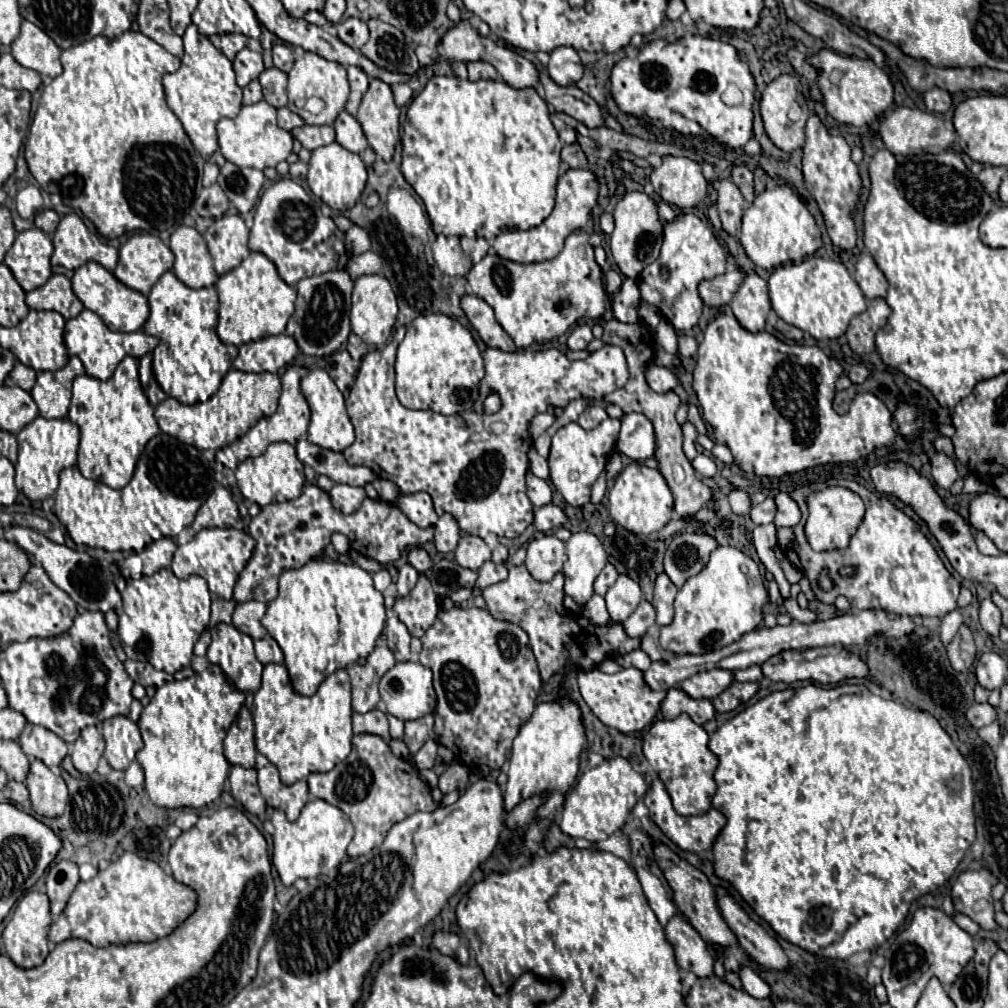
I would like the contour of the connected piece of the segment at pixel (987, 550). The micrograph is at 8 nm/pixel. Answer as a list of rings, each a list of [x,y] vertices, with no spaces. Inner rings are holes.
[[[977,533],[977,537],[975,537],[975,541],[977,541],[977,547],[979,547],[979,551],[983,553],[983,555],[999,555],[1001,551],[995,547],[995,543],[991,541],[991,539],[987,539],[987,535],[985,533]]]

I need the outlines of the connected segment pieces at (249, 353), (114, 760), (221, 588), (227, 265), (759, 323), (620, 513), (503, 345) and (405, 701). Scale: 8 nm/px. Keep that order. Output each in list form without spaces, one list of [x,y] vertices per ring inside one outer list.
[[[271,335],[241,345],[239,355],[233,361],[233,369],[253,373],[277,373],[277,369],[289,365],[297,353],[299,347],[295,339],[291,339],[289,335]]]
[[[111,717],[105,719],[101,725],[101,735],[105,739],[105,753],[103,757],[113,769],[127,769],[133,753],[141,749],[141,733],[137,725],[129,717]]]
[[[203,529],[199,531],[189,543],[179,545],[175,555],[173,555],[173,565],[171,571],[179,577],[185,579],[187,575],[199,575],[207,581],[209,591],[215,593],[217,597],[231,599],[235,581],[247,561],[251,559],[253,553],[253,539],[249,533],[239,531],[239,529]]]
[[[223,215],[205,231],[205,241],[217,275],[235,269],[251,251],[247,247],[249,229],[239,215]]]
[[[749,273],[729,303],[737,321],[751,333],[759,333],[765,327],[767,313],[771,311],[767,281],[757,273]]]
[[[629,463],[617,477],[609,491],[609,513],[615,523],[625,527],[635,535],[651,535],[661,531],[673,515],[673,497],[667,487],[667,481],[659,469],[649,469],[643,463]]]
[[[463,295],[461,297],[461,309],[465,311],[469,323],[479,333],[483,343],[487,347],[497,347],[501,351],[515,351],[515,345],[511,337],[503,331],[503,327],[497,323],[493,309],[477,295]]]
[[[413,661],[395,663],[379,681],[379,695],[387,705],[387,713],[401,721],[433,713],[437,703],[431,685],[431,669]]]

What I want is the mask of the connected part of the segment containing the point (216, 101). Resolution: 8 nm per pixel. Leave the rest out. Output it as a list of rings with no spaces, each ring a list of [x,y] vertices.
[[[189,25],[183,33],[185,43],[185,55],[181,57],[181,67],[163,77],[163,89],[169,109],[177,115],[177,119],[183,123],[185,133],[189,135],[193,147],[203,155],[203,159],[209,159],[217,151],[217,131],[215,125],[223,117],[235,117],[241,109],[241,97],[243,91],[235,83],[235,73],[231,61],[217,49],[213,43],[197,31],[195,25]]]

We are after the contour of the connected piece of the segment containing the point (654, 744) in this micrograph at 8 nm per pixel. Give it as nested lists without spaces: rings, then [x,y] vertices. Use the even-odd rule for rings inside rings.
[[[679,715],[675,719],[657,719],[643,735],[643,755],[649,765],[657,771],[663,781],[673,809],[683,815],[703,815],[711,807],[711,797],[717,791],[713,773],[717,769],[717,755],[707,747],[707,731],[693,723],[689,715]]]

